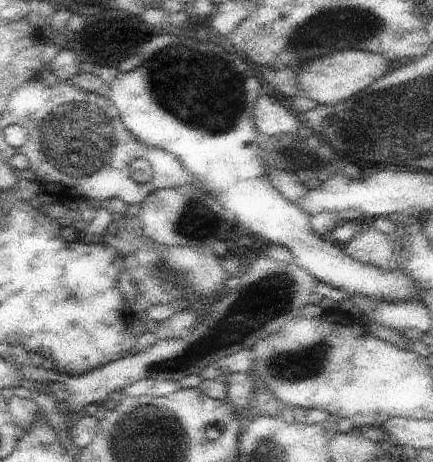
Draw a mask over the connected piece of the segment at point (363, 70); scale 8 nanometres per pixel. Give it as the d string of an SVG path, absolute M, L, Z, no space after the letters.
M342 49L306 62L296 74L300 88L309 98L318 102L318 105L333 106L372 86L394 67L395 65L382 54L368 50Z

